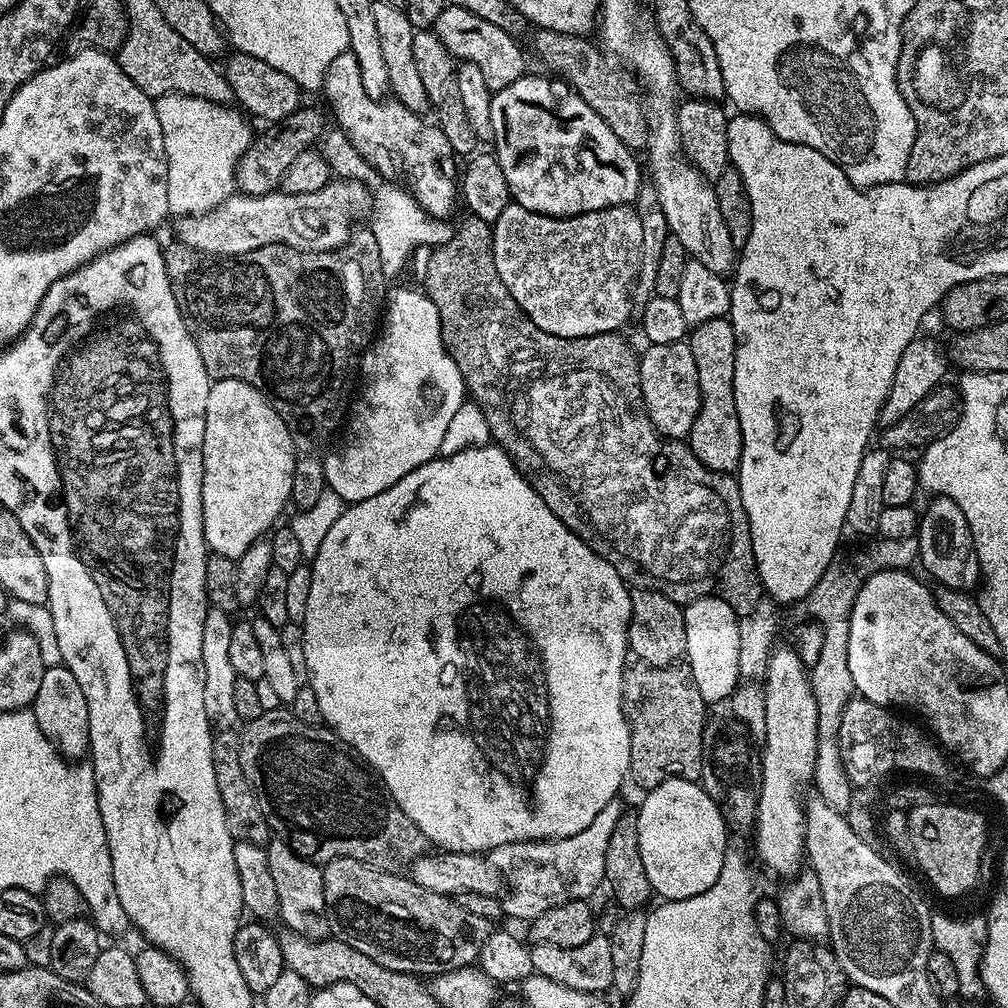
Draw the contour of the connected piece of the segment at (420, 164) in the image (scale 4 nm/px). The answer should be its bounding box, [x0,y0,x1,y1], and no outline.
[322,51,458,220]

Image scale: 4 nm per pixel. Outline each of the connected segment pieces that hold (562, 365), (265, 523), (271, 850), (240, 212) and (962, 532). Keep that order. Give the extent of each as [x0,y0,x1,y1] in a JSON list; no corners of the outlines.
[[426,215,764,616],[202,380,294,561],[265,838,331,940],[175,178,372,256],[914,494,982,593]]

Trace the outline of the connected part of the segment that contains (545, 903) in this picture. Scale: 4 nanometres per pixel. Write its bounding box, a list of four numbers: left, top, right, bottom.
[486,799,622,922]

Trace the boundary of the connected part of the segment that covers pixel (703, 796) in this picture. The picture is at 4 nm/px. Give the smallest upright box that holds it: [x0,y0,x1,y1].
[635,776,730,901]

